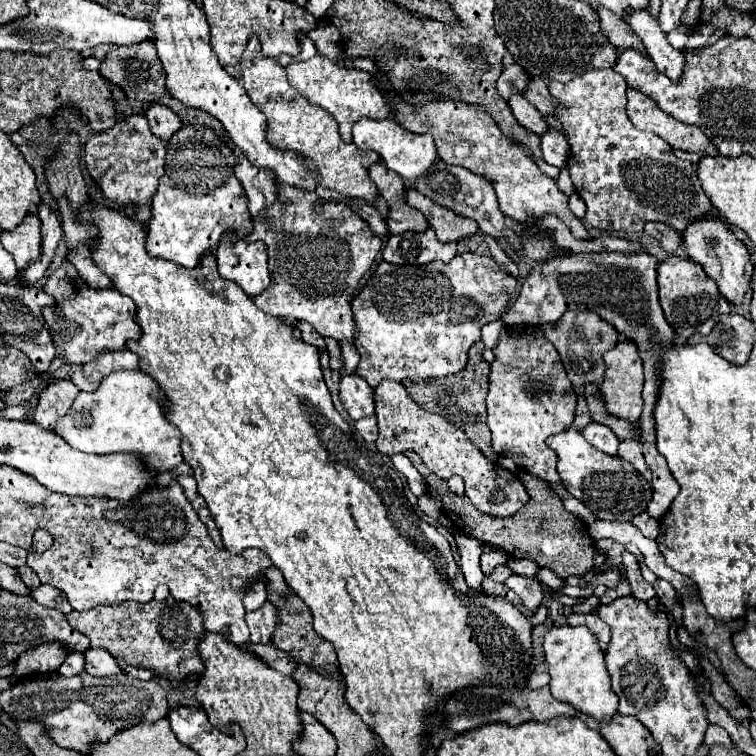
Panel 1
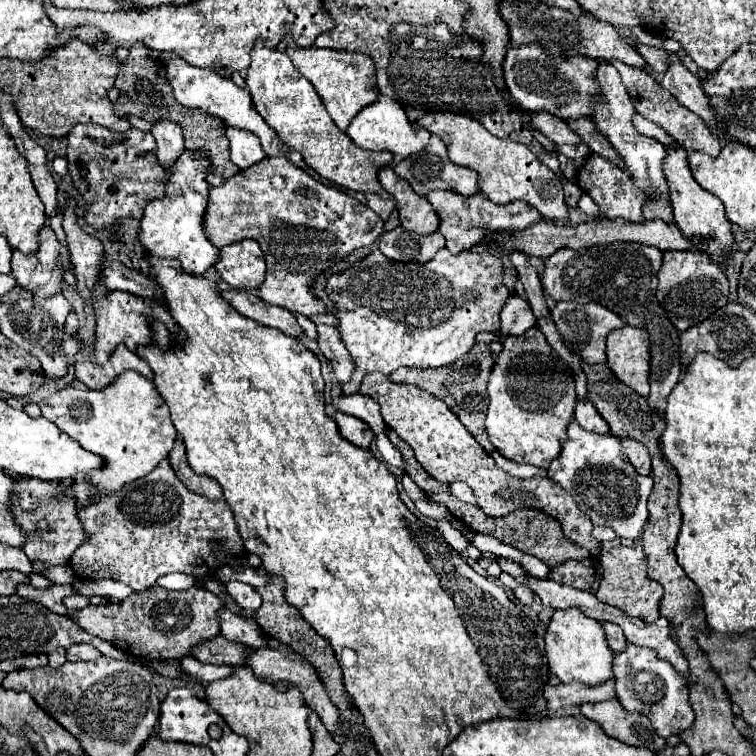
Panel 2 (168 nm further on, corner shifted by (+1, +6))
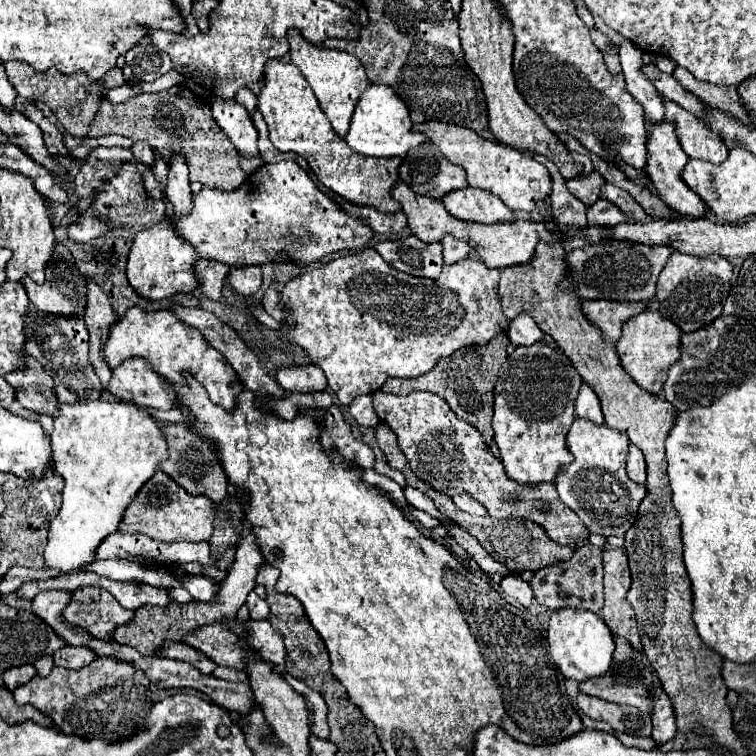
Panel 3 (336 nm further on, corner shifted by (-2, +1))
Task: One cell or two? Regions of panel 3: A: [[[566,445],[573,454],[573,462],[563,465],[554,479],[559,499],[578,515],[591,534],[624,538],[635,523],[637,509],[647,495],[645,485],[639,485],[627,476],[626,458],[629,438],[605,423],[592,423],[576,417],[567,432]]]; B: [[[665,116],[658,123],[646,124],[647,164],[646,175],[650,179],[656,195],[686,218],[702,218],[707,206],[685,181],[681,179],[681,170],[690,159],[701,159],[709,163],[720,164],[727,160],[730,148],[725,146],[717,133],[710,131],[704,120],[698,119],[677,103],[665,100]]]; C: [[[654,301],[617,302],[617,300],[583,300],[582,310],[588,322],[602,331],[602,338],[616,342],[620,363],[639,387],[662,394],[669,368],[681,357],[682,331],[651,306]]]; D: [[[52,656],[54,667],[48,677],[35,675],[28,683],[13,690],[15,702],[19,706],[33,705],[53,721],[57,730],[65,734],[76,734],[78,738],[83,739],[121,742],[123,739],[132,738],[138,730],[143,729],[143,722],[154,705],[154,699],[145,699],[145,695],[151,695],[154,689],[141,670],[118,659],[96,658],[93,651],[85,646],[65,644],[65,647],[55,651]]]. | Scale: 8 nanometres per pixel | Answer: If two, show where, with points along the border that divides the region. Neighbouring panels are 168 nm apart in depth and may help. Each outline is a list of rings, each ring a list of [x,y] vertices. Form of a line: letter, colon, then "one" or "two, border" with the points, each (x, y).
A: one
B: two, border (664, 119), (674, 124), (680, 146), (690, 158)
C: two, border (651, 306), (634, 314), (622, 325), (620, 337), (616, 342)
D: two, border (95, 658), (88, 664), (75, 669), (59, 665), (54, 666)

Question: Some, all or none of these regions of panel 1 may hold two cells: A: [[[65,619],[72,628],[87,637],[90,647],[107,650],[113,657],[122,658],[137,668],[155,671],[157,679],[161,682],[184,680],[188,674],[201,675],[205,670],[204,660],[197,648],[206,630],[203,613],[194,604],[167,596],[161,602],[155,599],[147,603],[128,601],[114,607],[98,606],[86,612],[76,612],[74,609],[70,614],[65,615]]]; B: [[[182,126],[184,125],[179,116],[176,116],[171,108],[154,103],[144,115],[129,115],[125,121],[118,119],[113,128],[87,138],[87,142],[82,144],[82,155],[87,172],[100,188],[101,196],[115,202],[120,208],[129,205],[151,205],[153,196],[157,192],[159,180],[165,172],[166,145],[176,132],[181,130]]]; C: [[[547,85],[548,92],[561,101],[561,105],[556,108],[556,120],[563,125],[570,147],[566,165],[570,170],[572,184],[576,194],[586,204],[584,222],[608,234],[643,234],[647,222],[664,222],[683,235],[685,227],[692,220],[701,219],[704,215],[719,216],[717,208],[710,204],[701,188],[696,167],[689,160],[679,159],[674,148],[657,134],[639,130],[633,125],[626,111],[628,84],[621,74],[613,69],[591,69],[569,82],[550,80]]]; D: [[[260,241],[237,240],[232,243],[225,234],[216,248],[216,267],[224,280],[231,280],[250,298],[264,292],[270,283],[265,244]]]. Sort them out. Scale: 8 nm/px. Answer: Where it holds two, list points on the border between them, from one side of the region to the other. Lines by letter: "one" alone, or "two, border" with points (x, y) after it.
A: one
B: two, border (144, 114), (149, 129), (166, 144)
C: one
D: one

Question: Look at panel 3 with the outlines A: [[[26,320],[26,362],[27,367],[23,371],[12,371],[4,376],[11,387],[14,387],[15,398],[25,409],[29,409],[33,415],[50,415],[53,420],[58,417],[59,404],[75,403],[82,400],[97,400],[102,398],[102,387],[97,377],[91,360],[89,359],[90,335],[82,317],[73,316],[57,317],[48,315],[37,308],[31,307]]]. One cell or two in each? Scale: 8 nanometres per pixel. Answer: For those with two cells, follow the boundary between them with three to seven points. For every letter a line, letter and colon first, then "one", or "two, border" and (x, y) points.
A: two, border (26, 354), (32, 356), (52, 380), (54, 395), (58, 404)

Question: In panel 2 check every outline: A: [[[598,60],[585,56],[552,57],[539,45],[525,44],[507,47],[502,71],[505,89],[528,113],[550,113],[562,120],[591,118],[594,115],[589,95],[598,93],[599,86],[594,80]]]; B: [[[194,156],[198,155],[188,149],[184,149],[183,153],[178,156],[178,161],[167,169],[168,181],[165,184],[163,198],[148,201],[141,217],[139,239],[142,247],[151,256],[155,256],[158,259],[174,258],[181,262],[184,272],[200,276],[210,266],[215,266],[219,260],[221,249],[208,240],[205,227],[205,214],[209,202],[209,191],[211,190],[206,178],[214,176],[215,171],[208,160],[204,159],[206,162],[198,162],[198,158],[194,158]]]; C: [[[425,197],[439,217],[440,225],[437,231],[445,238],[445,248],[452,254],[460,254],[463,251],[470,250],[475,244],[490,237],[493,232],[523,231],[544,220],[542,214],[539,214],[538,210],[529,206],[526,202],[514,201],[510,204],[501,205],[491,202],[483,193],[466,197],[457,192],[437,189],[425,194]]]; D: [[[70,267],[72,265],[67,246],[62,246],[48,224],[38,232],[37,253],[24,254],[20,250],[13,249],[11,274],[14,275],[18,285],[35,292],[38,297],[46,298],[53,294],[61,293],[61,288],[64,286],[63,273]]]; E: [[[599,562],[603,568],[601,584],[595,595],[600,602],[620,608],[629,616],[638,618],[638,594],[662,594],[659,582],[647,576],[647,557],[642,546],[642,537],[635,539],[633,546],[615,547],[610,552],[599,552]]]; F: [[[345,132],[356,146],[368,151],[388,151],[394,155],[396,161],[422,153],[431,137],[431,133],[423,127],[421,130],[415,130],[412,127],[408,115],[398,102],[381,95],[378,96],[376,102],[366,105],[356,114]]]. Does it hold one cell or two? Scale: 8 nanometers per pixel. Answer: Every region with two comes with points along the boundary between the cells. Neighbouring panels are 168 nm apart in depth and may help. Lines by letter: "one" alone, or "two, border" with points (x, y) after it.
A: one
B: one
C: one
D: one
E: one
F: one

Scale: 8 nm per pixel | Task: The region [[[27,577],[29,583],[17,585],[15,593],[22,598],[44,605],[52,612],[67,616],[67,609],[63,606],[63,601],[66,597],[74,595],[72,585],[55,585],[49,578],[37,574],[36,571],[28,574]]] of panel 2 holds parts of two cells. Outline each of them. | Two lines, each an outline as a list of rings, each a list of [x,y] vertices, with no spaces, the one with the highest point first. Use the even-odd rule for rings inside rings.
[[[36,571],[28,574],[27,577],[29,578],[29,583],[36,589],[50,589],[55,585],[55,583],[50,581],[49,578],[37,574]]]
[[[25,583],[17,585],[15,593],[22,596],[22,598],[40,603],[48,610],[63,616],[67,616],[67,609],[63,606],[63,601],[66,597],[74,595],[73,587],[70,584],[54,585],[50,589],[36,589],[32,584]]]

